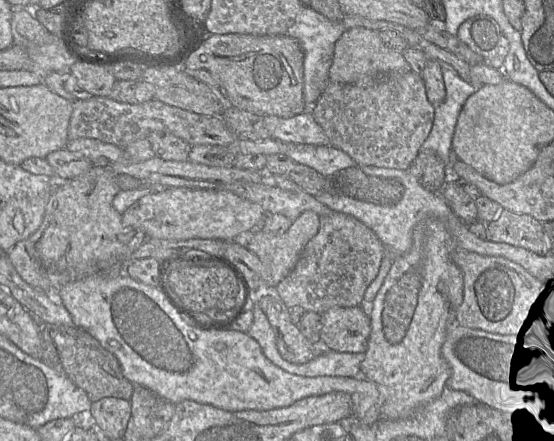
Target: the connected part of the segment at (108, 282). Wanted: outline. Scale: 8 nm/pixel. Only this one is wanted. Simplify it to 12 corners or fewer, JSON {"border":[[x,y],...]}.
{"border":[[92,275],[58,294],[126,379],[174,404],[266,411],[361,377],[302,377],[247,333],[193,327],[158,287]]}

